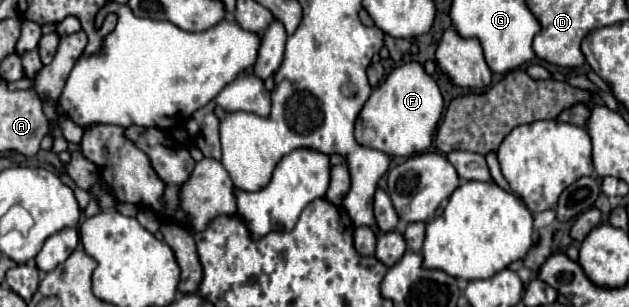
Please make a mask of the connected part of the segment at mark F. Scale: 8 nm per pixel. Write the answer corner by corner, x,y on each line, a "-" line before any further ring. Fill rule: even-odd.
405,63
389,73
387,79
369,95
359,113
359,121
355,123
355,141
363,147
383,151
389,157
411,157
423,153
431,145
441,113
443,97
437,83
419,63

